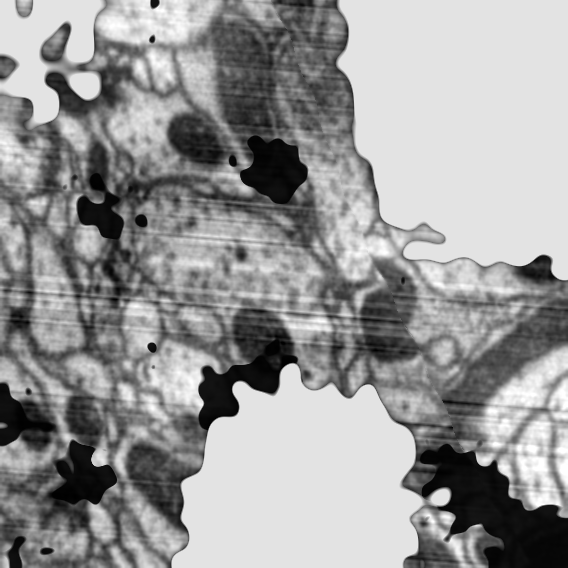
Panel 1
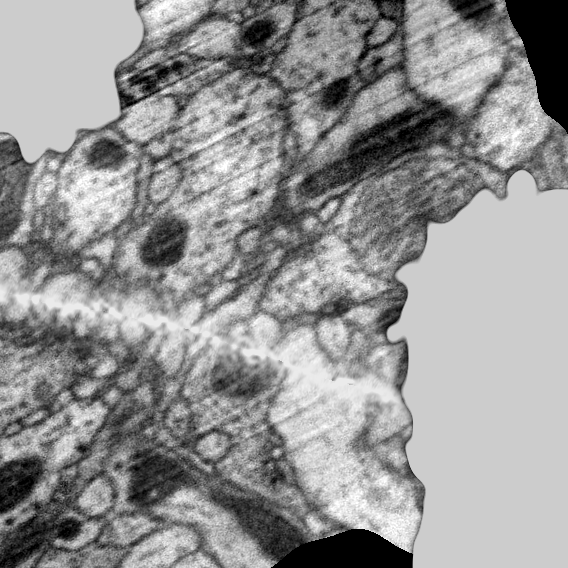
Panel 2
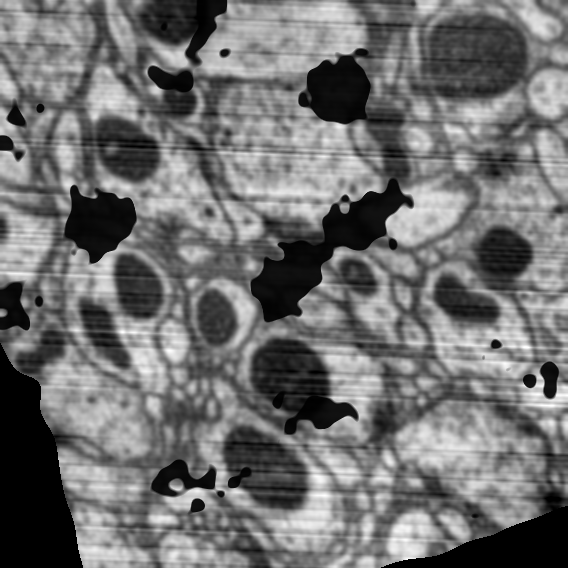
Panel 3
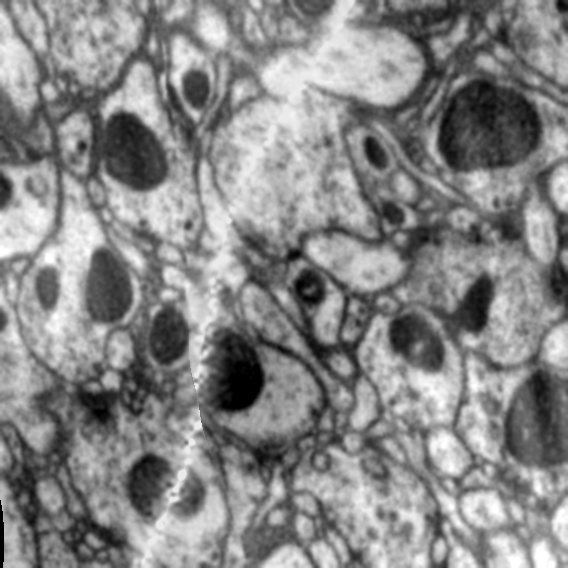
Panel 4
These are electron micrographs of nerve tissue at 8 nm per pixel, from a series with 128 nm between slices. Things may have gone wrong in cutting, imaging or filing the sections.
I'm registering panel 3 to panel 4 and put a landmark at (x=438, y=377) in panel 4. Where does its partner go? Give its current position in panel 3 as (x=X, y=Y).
(x=499, y=313)

